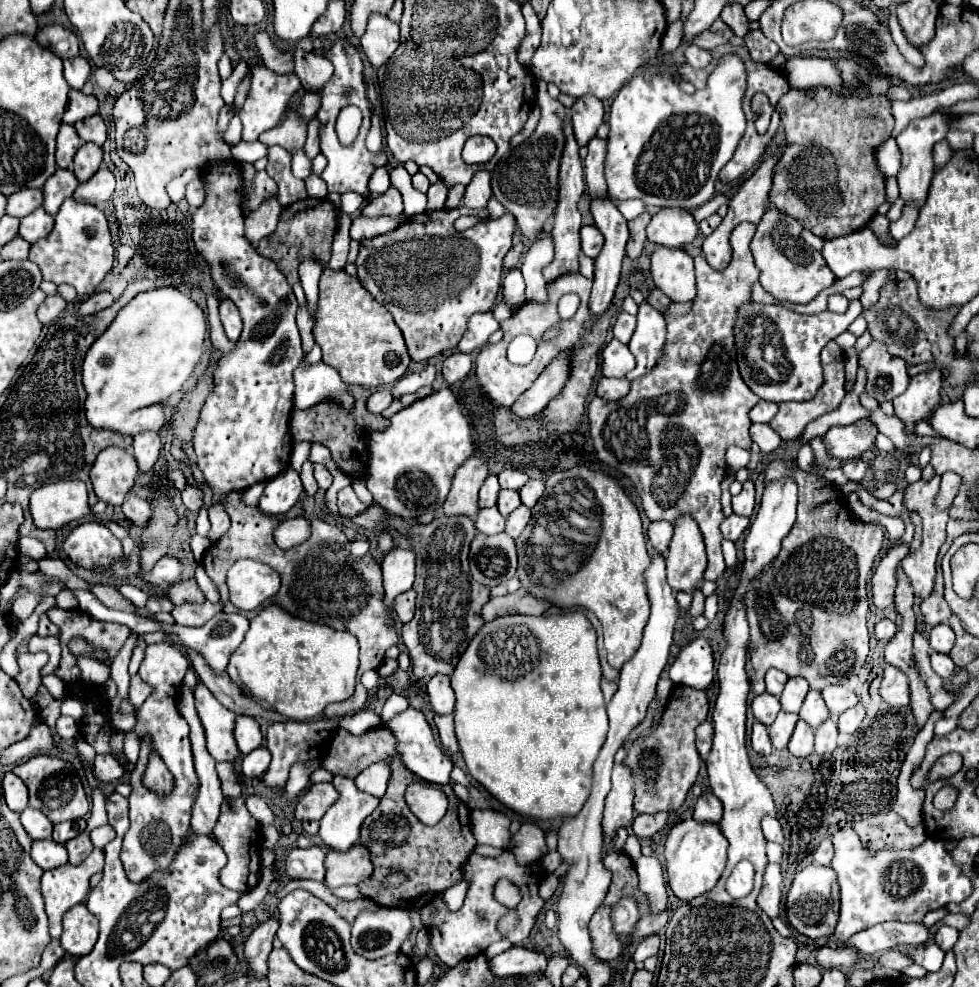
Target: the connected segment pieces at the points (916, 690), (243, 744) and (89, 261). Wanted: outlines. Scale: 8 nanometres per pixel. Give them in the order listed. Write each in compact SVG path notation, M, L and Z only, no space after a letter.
M911 663L911 669L909 669L907 677L909 677L909 689L911 689L911 703L909 703L909 707L913 711L917 727L923 729L923 725L927 723L927 719L935 711L935 707L931 705L931 697L929 697L925 679L915 669L915 663Z
M239 715L237 721L235 721L235 741L237 741L237 747L243 755L251 753L253 749L257 749L263 741L263 733L261 733L261 727L259 723L249 717L249 715Z
M65 199L57 217L53 231L31 245L29 259L39 265L43 279L53 281L55 285L69 283L77 289L79 297L89 297L95 293L97 285L109 273L113 265L113 243L107 227L107 217L95 205L79 203L75 199Z

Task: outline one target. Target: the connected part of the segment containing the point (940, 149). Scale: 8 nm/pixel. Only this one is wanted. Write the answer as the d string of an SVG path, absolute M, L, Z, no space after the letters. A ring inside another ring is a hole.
M945 139L939 141L939 143L935 143L935 147L933 147L933 163L935 163L935 171L941 169L941 167L953 157L953 153L955 153L955 151L947 145Z

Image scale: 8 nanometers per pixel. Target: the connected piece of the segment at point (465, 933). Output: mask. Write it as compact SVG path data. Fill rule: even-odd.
M505 851L503 855L499 855L495 859L471 853L471 857L467 859L467 865L463 865L463 879L469 881L469 889L467 889L467 897L465 897L463 907L459 911L439 909L437 915L433 917L433 921L427 927L431 947L437 953L437 957L447 967L455 967L459 961L483 953L493 941L503 939L503 935L497 931L497 921L507 913L507 907L497 903L495 897L493 897L493 889L495 889L495 883L499 879L509 879L521 891L521 903L517 905L519 925L517 925L515 931L509 933L507 939L511 941L511 945L519 945L523 939L527 939L531 927L535 925L535 917L537 917L537 913L541 911L541 907L545 903L537 893L539 877L541 877L541 865L539 863L535 863L531 867L523 867L523 865L519 865L515 861L511 851Z

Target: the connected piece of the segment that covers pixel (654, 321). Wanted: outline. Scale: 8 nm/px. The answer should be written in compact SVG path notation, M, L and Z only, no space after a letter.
M647 301L641 303L637 313L637 329L629 341L629 349L635 355L635 369L625 375L627 381L633 381L653 369L653 365L659 361L665 345L665 319L663 315L653 309Z

